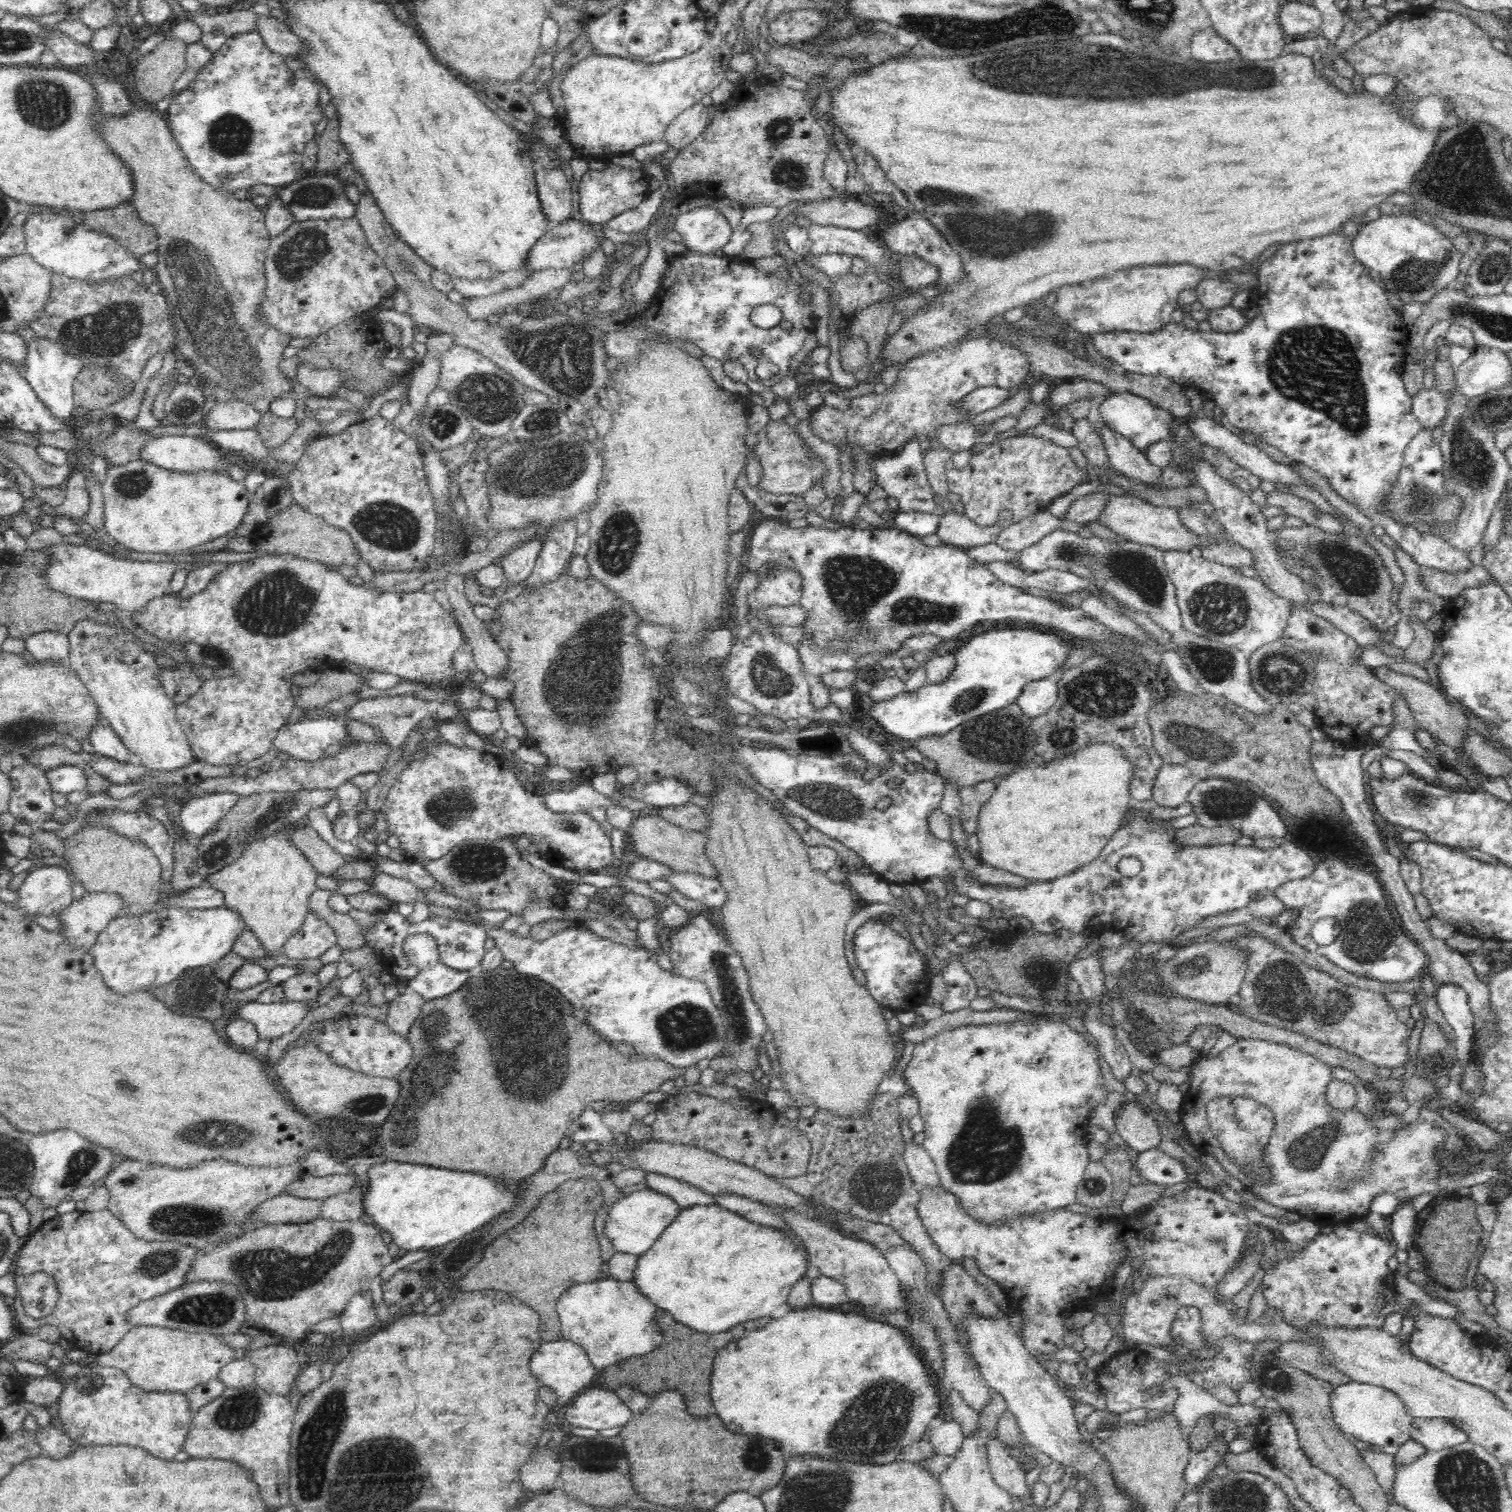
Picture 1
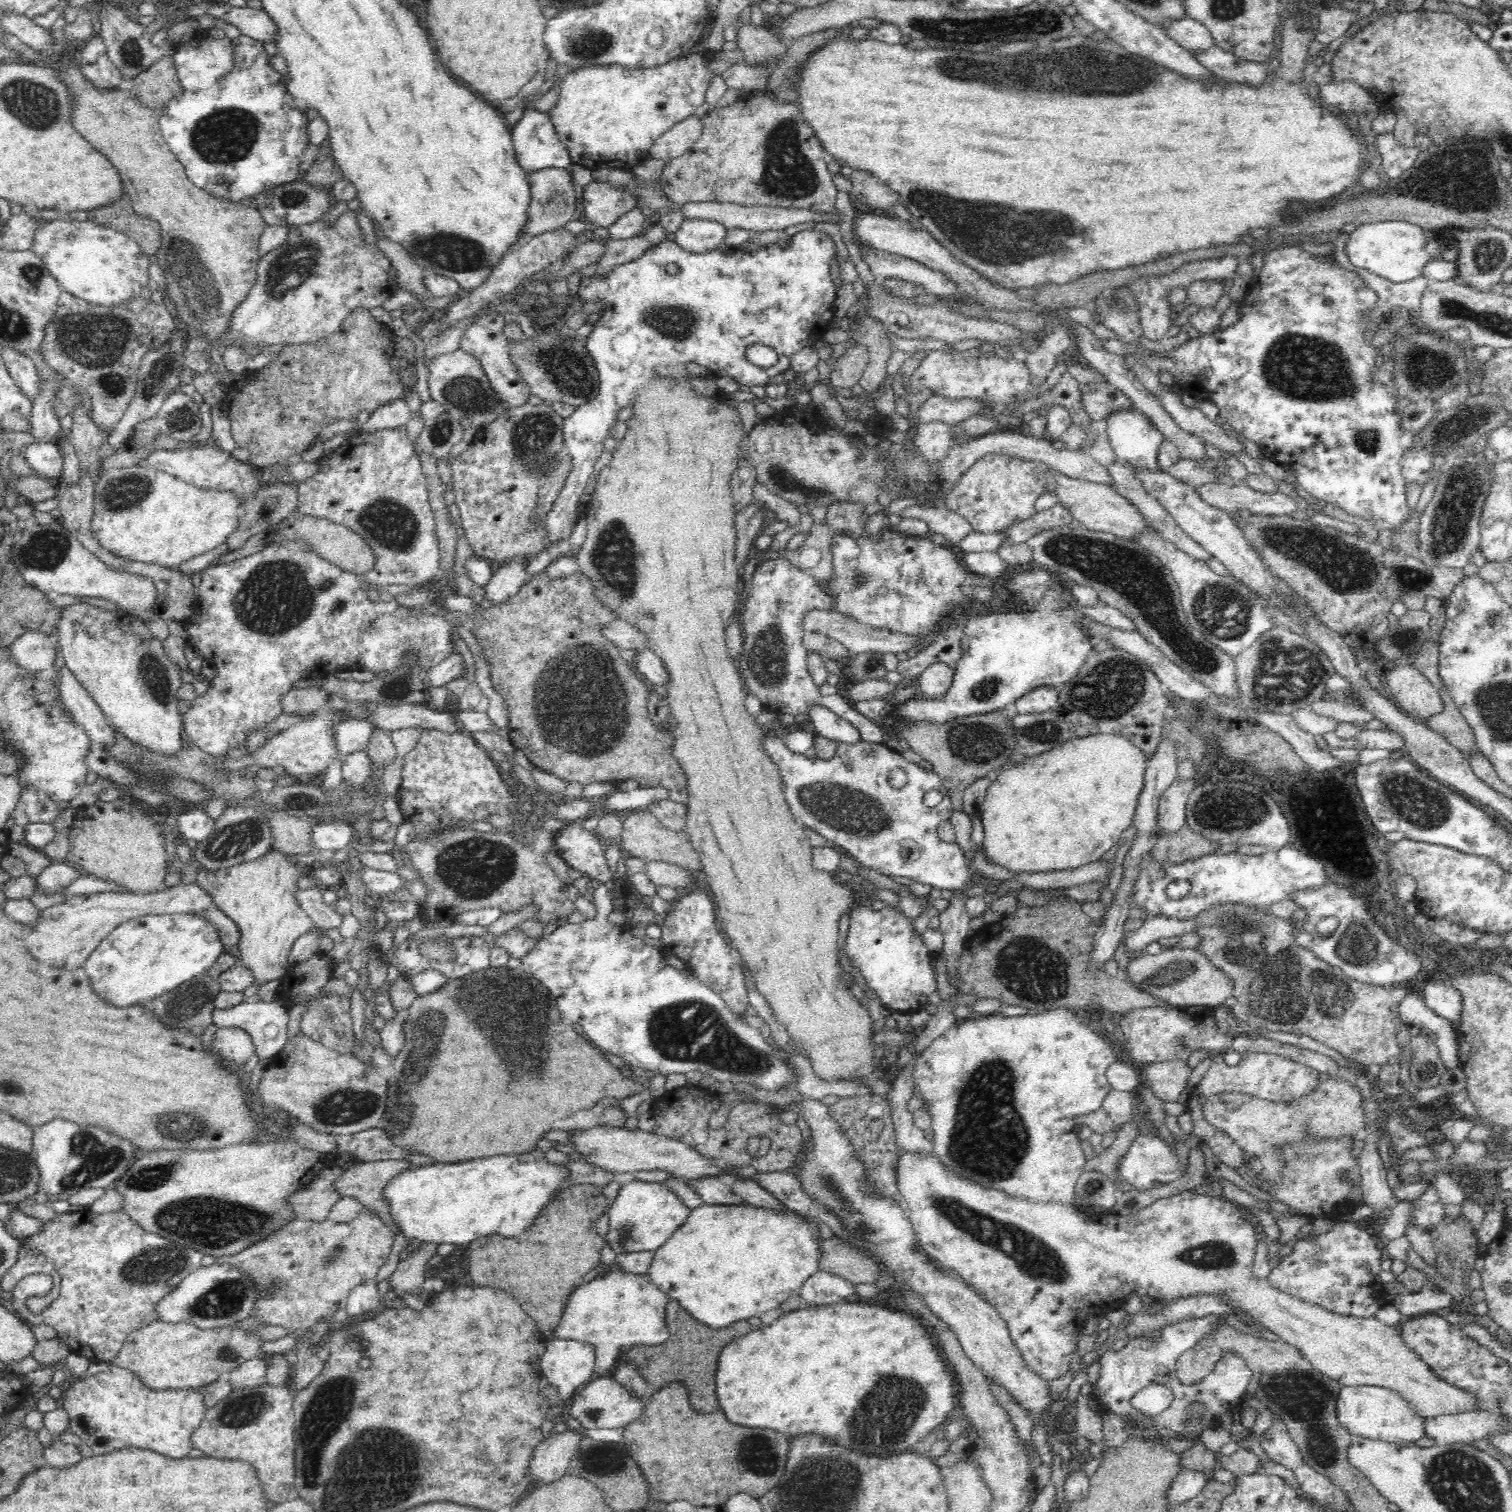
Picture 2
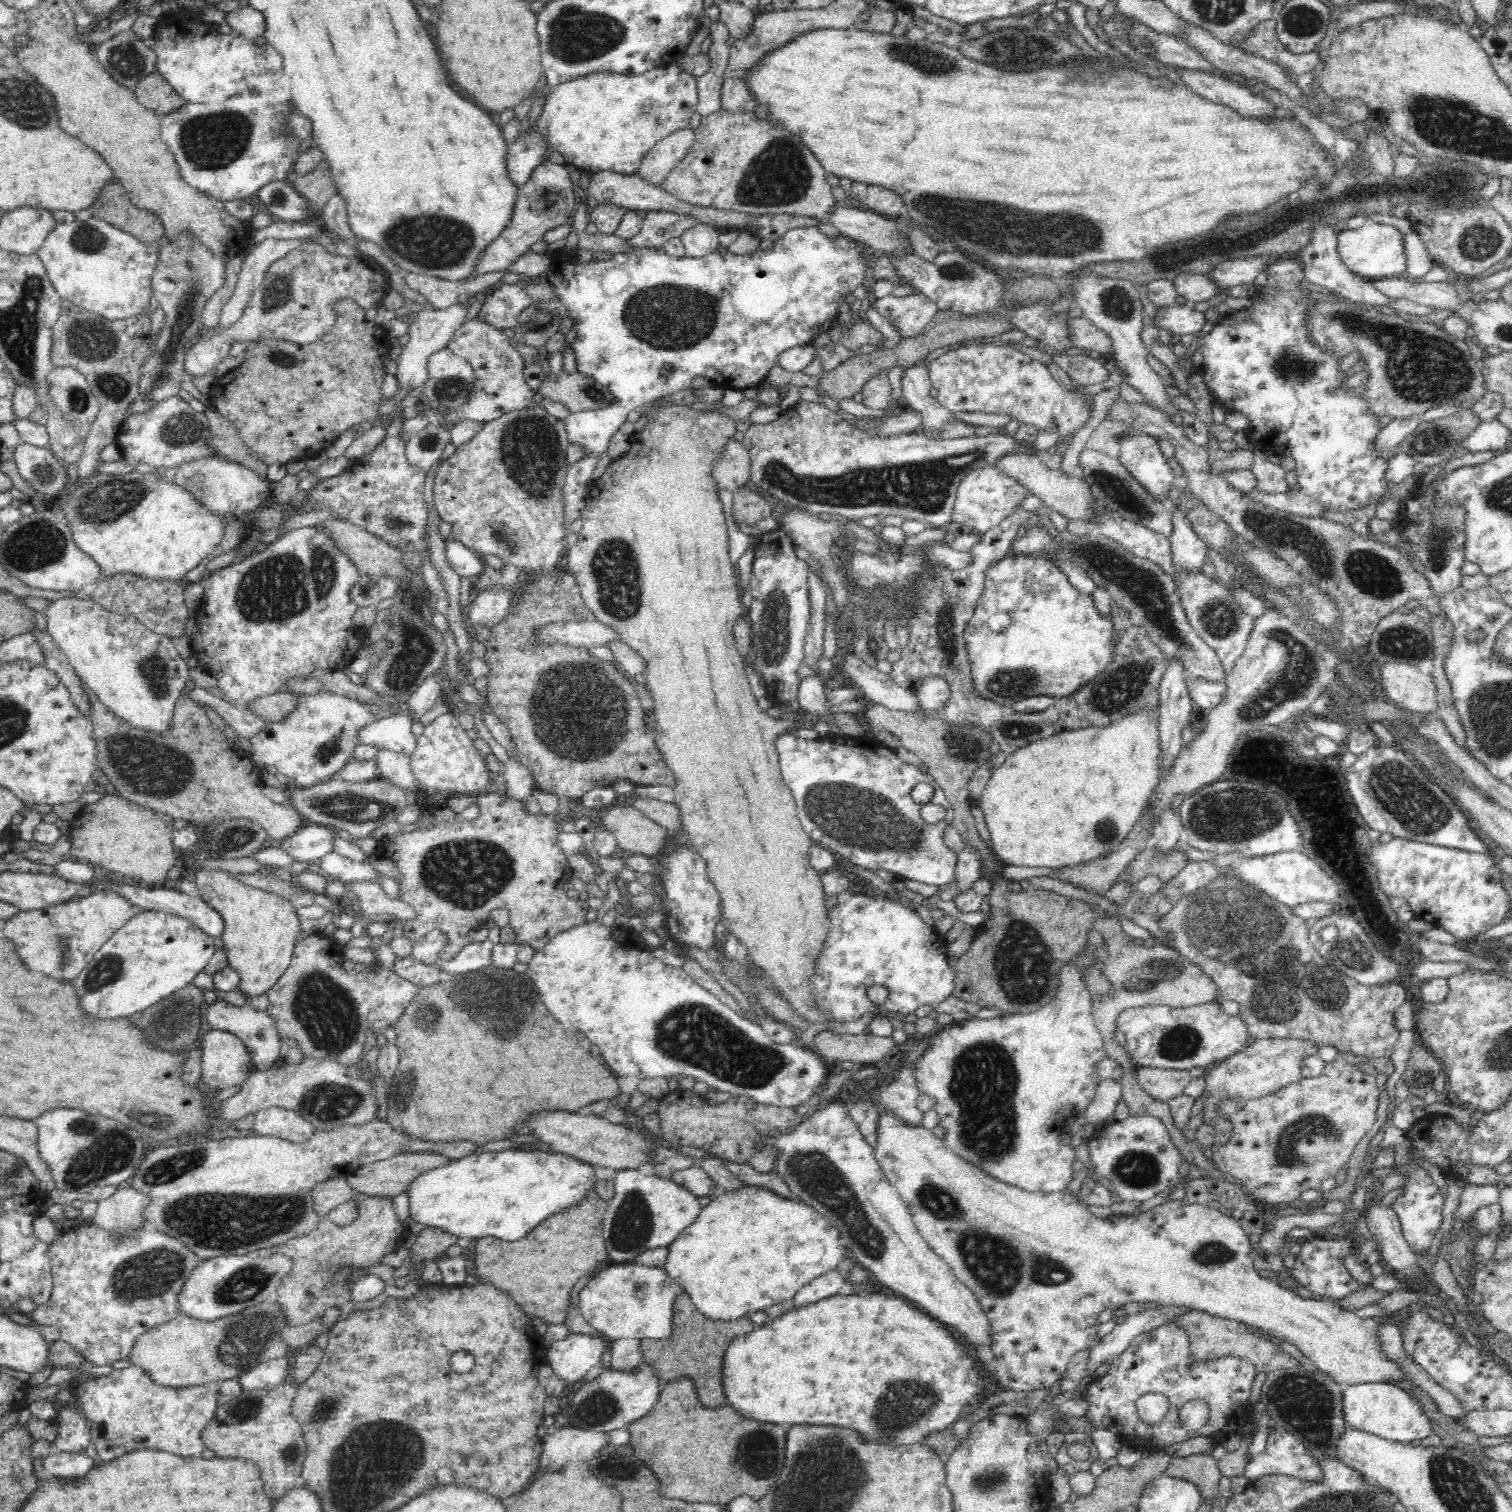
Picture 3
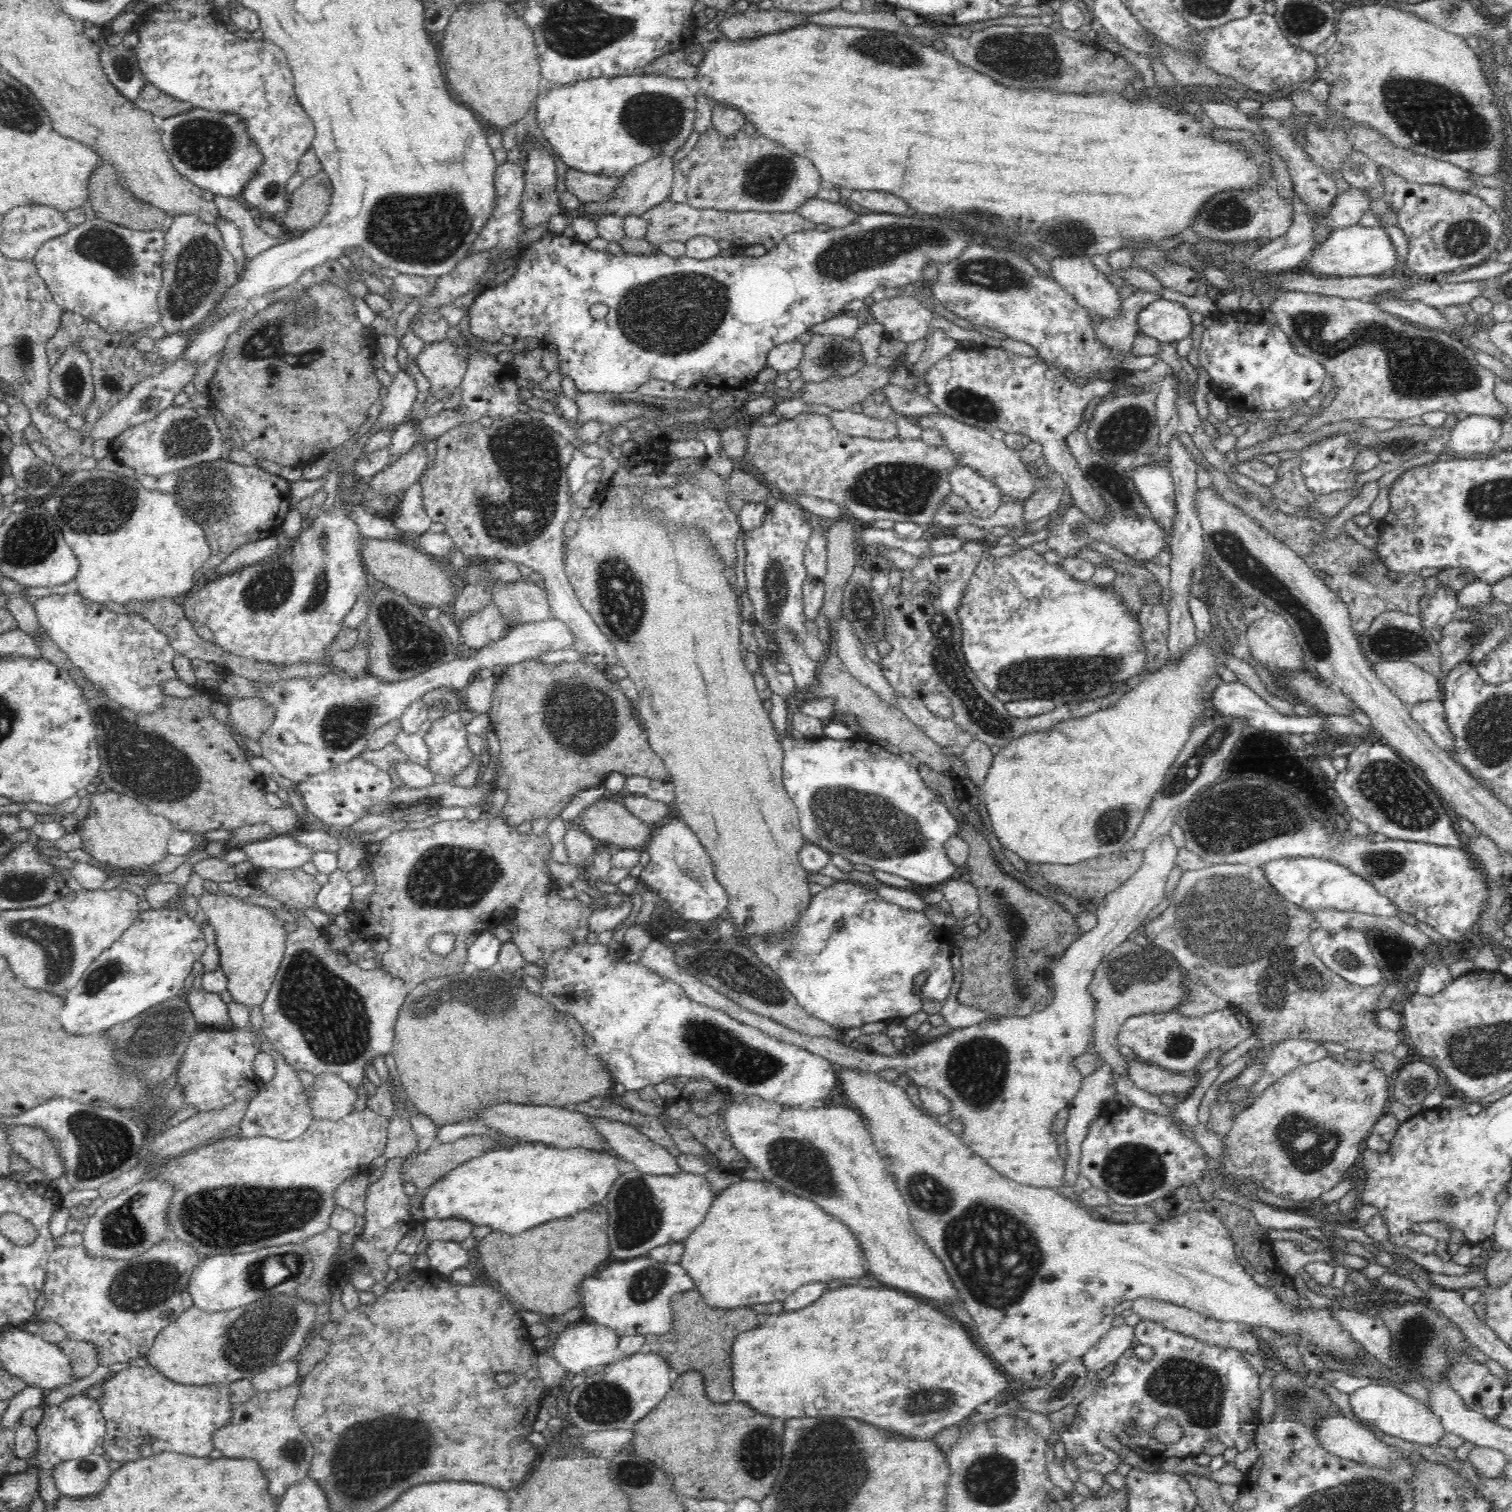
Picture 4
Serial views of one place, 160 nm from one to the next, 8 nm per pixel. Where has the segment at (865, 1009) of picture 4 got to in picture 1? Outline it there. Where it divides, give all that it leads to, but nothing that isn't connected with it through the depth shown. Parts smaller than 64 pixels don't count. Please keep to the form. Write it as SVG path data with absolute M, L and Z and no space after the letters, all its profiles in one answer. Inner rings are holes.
M874 918L856 931L853 943L856 962L866 977L866 988L884 1008L914 1011L923 1003L929 983L924 959L912 941L892 930L887 921Z

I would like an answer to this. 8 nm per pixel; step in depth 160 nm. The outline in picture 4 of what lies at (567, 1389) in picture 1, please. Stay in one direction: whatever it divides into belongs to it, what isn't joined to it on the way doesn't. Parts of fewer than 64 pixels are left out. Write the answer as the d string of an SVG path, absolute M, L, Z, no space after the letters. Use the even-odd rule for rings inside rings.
M585 1319L579 1323L565 1326L558 1334L555 1342L551 1345L549 1353L564 1367L564 1369L575 1375L592 1372L612 1362L619 1343L619 1338L613 1330L592 1324Z

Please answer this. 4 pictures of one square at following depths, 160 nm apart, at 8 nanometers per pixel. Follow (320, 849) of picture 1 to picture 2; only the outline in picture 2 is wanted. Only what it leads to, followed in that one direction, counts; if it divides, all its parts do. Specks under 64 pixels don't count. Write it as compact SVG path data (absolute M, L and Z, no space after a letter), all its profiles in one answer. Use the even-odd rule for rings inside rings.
M287 811L270 812L273 848L289 856L314 854L319 848L312 839L314 821L292 816Z

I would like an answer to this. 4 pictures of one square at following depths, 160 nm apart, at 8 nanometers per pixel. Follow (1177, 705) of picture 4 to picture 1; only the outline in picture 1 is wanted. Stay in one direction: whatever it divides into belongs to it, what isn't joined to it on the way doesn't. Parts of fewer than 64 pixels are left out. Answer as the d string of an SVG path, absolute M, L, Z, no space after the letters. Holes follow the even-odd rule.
M1094 744L1060 762L1010 773L1006 780L1002 779L997 784L994 794L981 808L975 832L981 846L978 852L980 863L1036 882L1051 881L1090 864L1100 856L1119 827L1123 812L1128 809L1132 767L1119 748L1109 744Z

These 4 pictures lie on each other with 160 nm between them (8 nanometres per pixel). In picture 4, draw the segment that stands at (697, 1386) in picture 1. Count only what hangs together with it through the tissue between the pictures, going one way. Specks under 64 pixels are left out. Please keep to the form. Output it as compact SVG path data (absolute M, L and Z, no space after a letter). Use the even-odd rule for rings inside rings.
M693 1288L672 1296L671 1311L673 1323L668 1336L645 1335L648 1342L645 1350L659 1354L670 1366L670 1381L675 1382L682 1373L698 1372L704 1378L704 1392L707 1398L716 1404L735 1400L732 1391L732 1368L730 1366L730 1349L733 1341L742 1332L748 1332L752 1324L742 1318L742 1311L722 1314L714 1311L701 1299Z

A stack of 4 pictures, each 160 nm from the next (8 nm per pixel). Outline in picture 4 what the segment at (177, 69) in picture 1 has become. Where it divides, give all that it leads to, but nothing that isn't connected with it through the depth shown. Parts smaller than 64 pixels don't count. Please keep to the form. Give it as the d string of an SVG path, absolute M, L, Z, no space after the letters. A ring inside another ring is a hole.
M148 82L139 92L135 103L141 109L162 116L164 119L188 112L193 107L188 101L178 100Z

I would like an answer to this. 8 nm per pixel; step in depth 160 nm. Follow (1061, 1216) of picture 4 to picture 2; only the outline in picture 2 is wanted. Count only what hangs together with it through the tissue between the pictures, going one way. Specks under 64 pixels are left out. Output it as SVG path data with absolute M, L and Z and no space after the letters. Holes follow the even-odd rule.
M901 1152L898 1165L898 1188L900 1189L900 1193L902 1193L902 1200L904 1200L903 1206L909 1210L908 1219L913 1224L913 1230L917 1234L916 1238L918 1242L922 1243L923 1249L930 1256L934 1257L939 1263L952 1267L956 1273L960 1274L961 1280L967 1285L974 1286L978 1292L981 1292L981 1296L983 1296L986 1302L998 1309L1000 1315L1008 1322L1012 1339L1015 1340L1016 1347L1022 1351L1022 1355L1024 1355L1026 1363L1030 1365L1030 1369L1047 1380L1059 1379L1069 1372L1070 1362L1073 1361L1072 1355L1078 1344L1078 1334L1080 1334L1078 1326L1082 1322L1085 1322L1088 1314L1095 1314L1099 1317L1103 1316L1105 1312L1122 1306L1126 1298L1134 1293L1145 1300L1156 1297L1180 1298L1197 1294L1226 1293L1228 1295L1228 1301L1230 1301L1230 1307L1233 1310L1238 1308L1245 1314L1250 1314L1253 1320L1260 1322L1266 1329L1268 1328L1268 1330L1277 1334L1280 1339L1296 1346L1296 1348L1301 1350L1302 1354L1306 1355L1306 1358L1310 1359L1316 1371L1322 1372L1322 1374L1332 1378L1332 1380L1336 1380L1342 1387L1367 1385L1368 1387L1388 1388L1402 1396L1404 1401L1408 1402L1416 1410L1416 1415L1422 1417L1422 1419L1486 1412L1483 1409L1484 1404L1481 1404L1481 1401L1474 1392L1469 1392L1467 1389L1459 1388L1440 1379L1428 1367L1428 1364L1420 1360L1420 1357L1416 1356L1416 1353L1408 1348L1398 1328L1392 1328L1376 1317L1360 1318L1328 1312L1321 1308L1321 1306L1308 1304L1299 1298L1294 1298L1290 1294L1272 1288L1266 1278L1260 1279L1256 1277L1252 1264L1256 1253L1256 1244L1260 1236L1259 1229L1252 1225L1250 1220L1244 1218L1242 1209L1240 1209L1240 1206L1236 1202L1230 1201L1227 1198L1210 1196L1209 1194L1194 1194L1192 1191L1182 1191L1180 1194L1170 1195L1168 1198L1157 1200L1154 1204L1148 1205L1136 1214L1119 1216L1112 1212L1108 1214L1096 1213L1086 1204L1083 1206L1077 1206L1075 1203L1060 1204L1056 1202L1032 1204L1027 1200L1008 1200L1004 1194L1000 1194L996 1190L986 1190L986 1188L978 1186L978 1184L974 1186L969 1180L960 1180L960 1178L954 1176L939 1163L938 1157L935 1154L926 1156L926 1158L917 1158L915 1154L912 1156L907 1152Z

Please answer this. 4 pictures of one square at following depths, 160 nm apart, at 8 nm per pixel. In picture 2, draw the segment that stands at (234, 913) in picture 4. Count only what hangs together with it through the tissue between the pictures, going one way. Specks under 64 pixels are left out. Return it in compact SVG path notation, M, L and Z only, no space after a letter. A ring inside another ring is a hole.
M274 848L254 860L245 860L234 866L218 870L200 868L200 872L198 872L196 883L211 893L214 905L218 906L240 928L242 941L238 944L241 954L238 961L253 971L254 982L258 984L270 983L271 980L285 974L283 968L288 963L293 942L310 932L312 926L315 926L308 914L303 911L303 906L299 904L297 898L298 892L301 892L298 880L307 875L311 875L309 867L298 865L291 856Z

